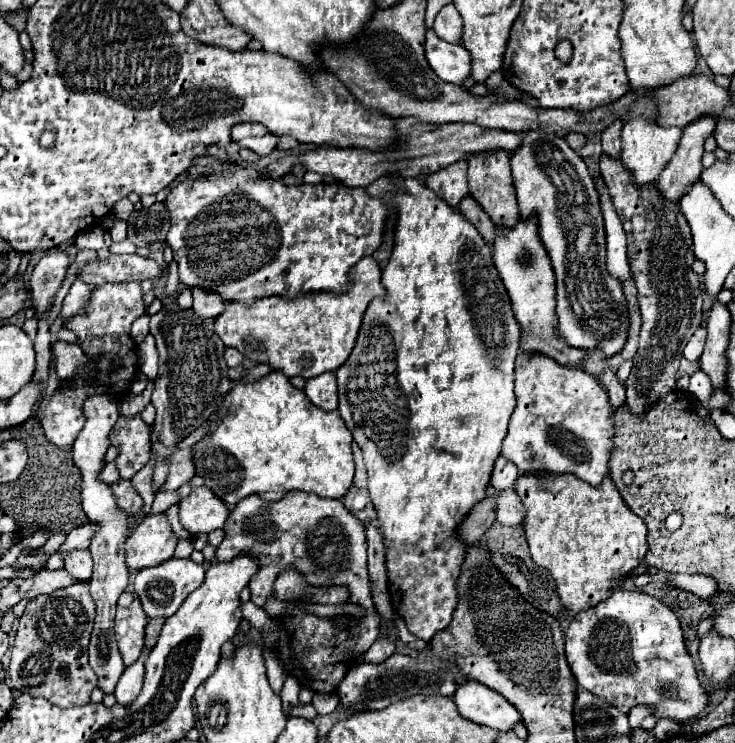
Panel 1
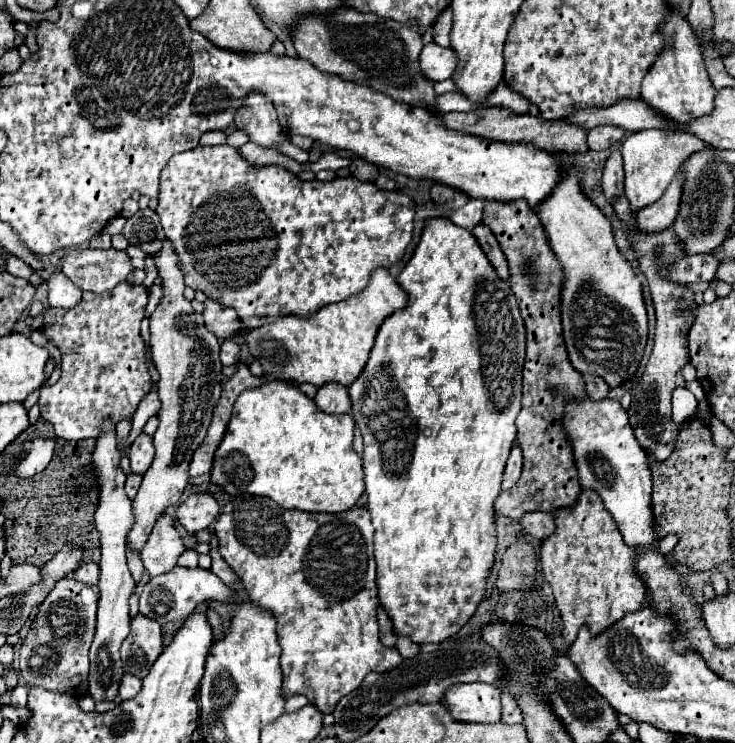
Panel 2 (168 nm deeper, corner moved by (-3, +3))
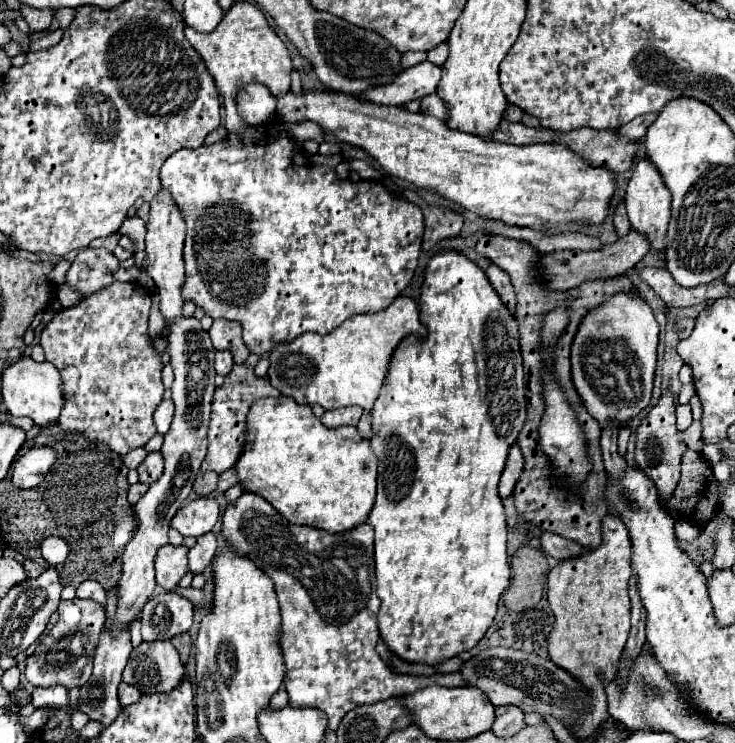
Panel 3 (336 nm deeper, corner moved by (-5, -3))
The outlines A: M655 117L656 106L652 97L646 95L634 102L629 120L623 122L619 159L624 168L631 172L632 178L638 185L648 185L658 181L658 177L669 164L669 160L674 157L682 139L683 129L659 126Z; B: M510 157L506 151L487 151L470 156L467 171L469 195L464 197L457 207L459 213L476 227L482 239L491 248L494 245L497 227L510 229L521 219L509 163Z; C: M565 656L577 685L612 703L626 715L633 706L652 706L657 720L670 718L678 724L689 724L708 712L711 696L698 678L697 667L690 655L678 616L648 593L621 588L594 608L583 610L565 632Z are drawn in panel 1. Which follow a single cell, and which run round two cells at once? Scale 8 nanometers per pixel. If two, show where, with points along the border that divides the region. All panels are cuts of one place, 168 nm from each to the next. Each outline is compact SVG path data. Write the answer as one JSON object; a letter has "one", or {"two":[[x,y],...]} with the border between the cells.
{"A":"one","B":{"two":[[469,194],[484,211],[496,227]]},"C":"one"}

